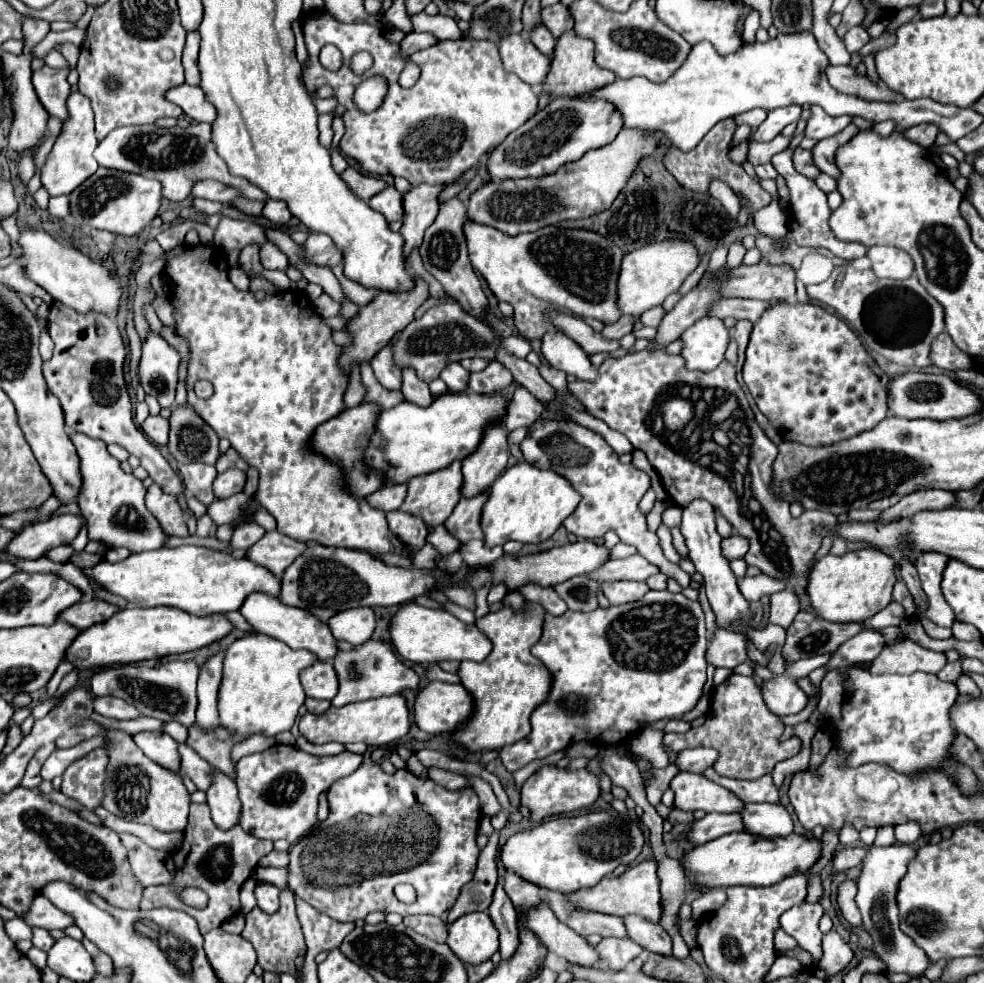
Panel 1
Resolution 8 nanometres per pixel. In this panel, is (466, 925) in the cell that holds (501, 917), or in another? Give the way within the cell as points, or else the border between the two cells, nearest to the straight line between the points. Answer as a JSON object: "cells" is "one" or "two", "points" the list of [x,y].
{"cells":"two","points":[[488,911],[488,915],[490,916],[493,926],[495,926],[496,931],[499,932],[499,951]]}

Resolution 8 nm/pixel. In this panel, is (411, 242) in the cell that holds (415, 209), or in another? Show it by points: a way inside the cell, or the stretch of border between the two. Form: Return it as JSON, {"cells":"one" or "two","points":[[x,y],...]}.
{"cells":"one","points":[[411,226]]}

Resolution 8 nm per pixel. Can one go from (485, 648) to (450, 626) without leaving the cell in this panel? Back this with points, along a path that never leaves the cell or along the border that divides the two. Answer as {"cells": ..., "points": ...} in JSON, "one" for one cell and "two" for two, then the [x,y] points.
{"cells":"one","points":[[466,642]]}

